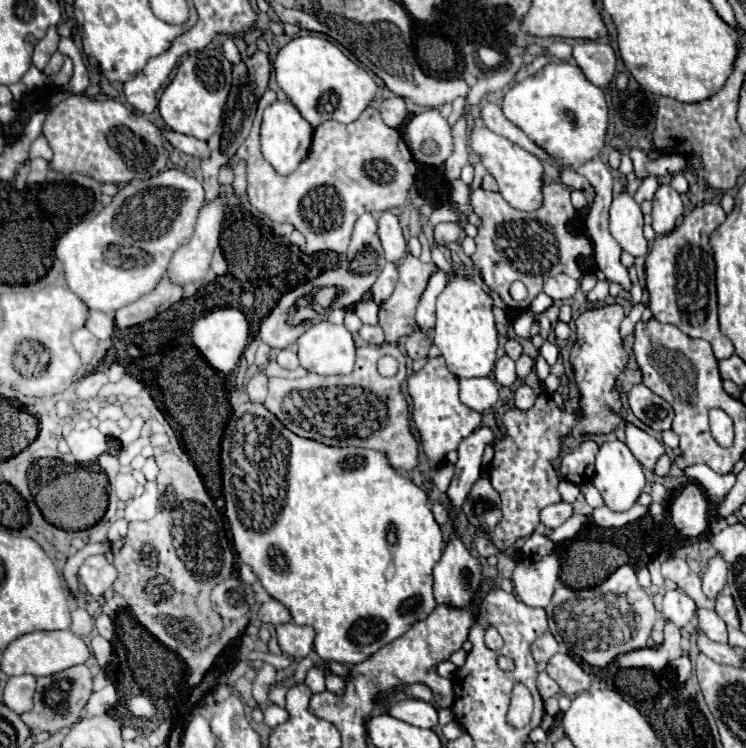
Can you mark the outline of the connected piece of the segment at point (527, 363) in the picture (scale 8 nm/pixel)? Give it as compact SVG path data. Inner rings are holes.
M522 355L518 361L516 361L516 375L520 381L524 381L528 377L528 373L532 371L534 367L534 361L528 357L528 355Z

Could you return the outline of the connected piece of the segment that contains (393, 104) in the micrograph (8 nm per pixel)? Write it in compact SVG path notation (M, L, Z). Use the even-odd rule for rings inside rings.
M392 97L392 99L386 99L382 101L380 105L380 115L382 115L382 121L392 127L392 129L398 129L402 125L402 121L406 119L408 111L406 111L406 103L402 97Z

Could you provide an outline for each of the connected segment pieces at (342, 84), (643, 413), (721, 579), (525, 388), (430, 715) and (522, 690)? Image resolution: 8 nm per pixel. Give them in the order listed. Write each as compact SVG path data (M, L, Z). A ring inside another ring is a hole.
M300 35L284 45L274 59L274 73L280 89L312 127L328 119L352 123L376 95L376 83L368 71L352 63L334 43L318 35Z
M634 385L628 393L632 413L654 431L668 431L672 423L672 407L666 399L654 395L646 385Z
M720 555L710 559L708 569L702 575L702 591L708 599L716 599L726 583L726 565Z
M522 383L518 389L516 389L516 393L514 393L514 403L518 409L522 409L522 411L526 411L526 409L530 409L536 400L536 394L530 386L526 383Z
M406 699L406 701L392 703L388 707L388 715L422 729L432 729L438 725L438 709L420 699Z
M516 683L512 691L510 713L530 713L530 711L532 711L532 695L522 683Z

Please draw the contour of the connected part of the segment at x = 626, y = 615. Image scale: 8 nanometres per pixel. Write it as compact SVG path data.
M630 565L616 569L606 581L590 589L570 589L558 585L552 603L546 607L550 633L560 643L564 653L580 657L592 667L606 667L618 655L646 647L650 631L656 621L652 599L640 587L636 571Z

